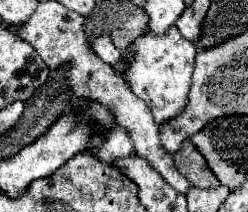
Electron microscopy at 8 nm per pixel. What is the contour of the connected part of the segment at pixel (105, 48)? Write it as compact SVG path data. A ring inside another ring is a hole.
M94 36L92 38L92 50L108 64L116 66L120 64L120 56L122 52L112 44L112 40L108 40L108 36Z

